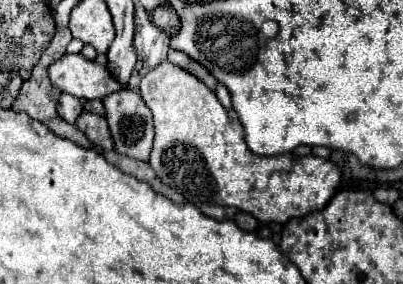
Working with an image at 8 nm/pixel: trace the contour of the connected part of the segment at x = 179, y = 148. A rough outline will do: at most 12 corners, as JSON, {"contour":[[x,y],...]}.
{"contour":[[159,63],[149,163],[195,207],[261,223],[323,209],[341,171],[253,157],[237,113]]}

